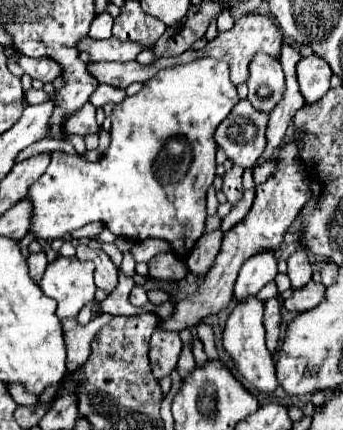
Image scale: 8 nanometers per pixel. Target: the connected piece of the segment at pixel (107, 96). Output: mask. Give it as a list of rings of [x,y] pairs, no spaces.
[[[99,86],[99,88],[93,92],[93,98],[89,98],[89,102],[99,108],[99,106],[105,106],[107,102],[119,104],[123,98],[125,98],[125,90],[111,88],[111,86]]]

